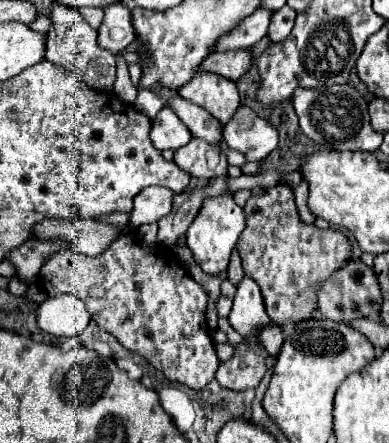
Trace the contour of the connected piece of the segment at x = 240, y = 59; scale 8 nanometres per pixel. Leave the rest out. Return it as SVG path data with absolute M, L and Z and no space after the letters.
M228 50L228 52L216 52L204 60L200 66L204 72L220 74L228 80L238 82L252 66L252 52L250 50Z

